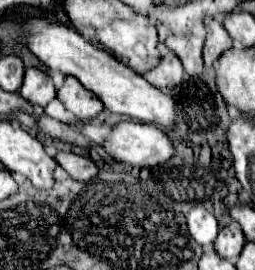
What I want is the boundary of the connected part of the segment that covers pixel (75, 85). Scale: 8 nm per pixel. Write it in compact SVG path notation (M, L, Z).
M68 76L64 80L64 86L58 90L58 98L64 104L64 108L70 110L80 120L90 120L90 118L94 118L104 108L100 98L96 94L92 94L90 90L86 90L72 76Z

